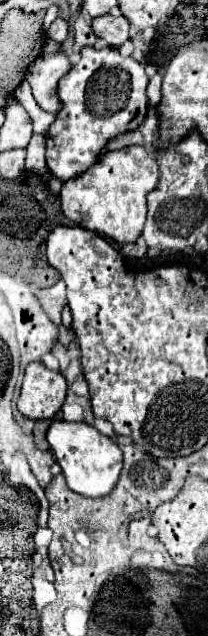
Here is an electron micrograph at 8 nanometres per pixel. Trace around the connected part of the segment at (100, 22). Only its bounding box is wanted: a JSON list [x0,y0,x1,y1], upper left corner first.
[91,16,129,48]

